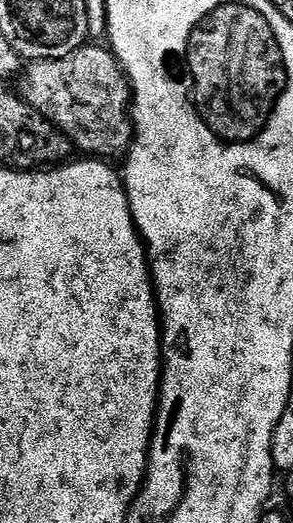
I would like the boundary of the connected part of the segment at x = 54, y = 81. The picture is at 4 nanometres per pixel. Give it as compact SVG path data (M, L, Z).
M86 44L60 60L32 60L26 65L21 95L33 110L53 122L80 153L112 158L126 153L133 139L130 84L110 49Z

